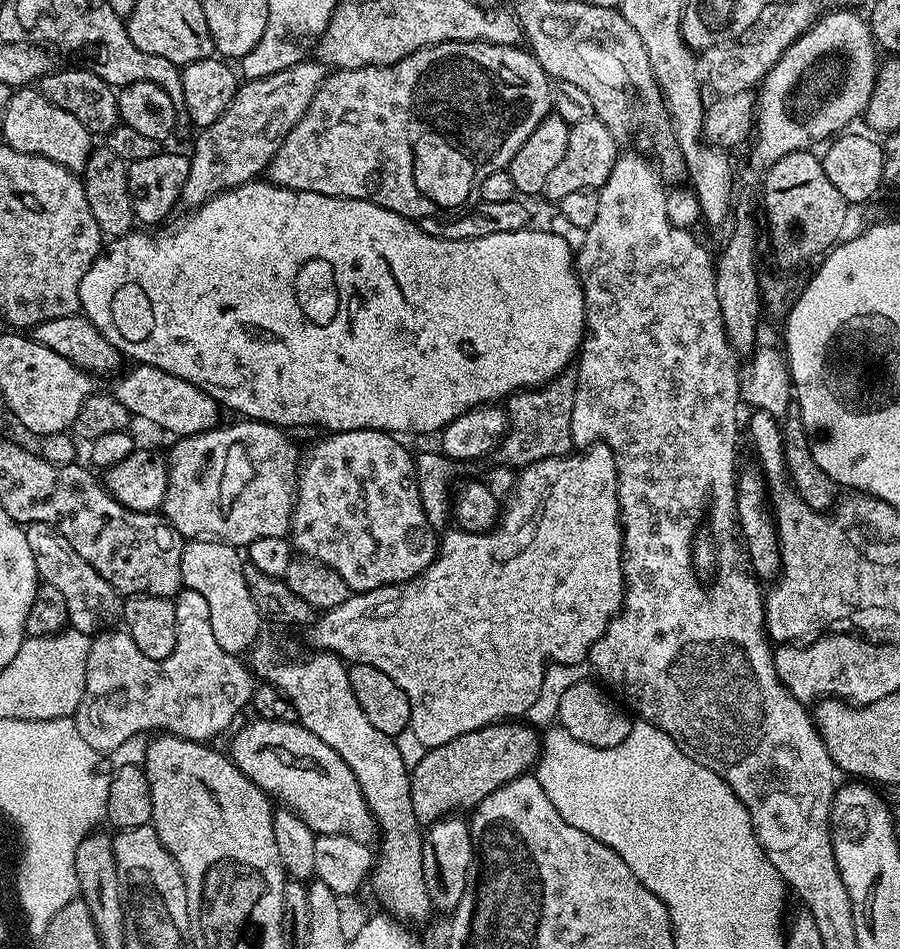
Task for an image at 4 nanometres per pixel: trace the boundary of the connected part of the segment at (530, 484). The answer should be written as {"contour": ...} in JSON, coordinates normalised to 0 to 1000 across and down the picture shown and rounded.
{"contour":[[[657,468],[654,472],[648,473],[647,478],[632,478],[629,481],[617,481],[616,483],[607,483],[599,485],[592,489],[577,494],[573,503],[573,513],[571,522],[559,532],[556,551],[544,561],[518,561],[514,558],[506,558],[507,561],[494,560],[488,566],[487,576],[484,579],[484,589],[481,590],[478,597],[472,603],[468,603],[466,607],[461,607],[458,611],[451,611],[448,615],[426,615],[422,620],[417,620],[410,624],[397,624],[388,627],[384,634],[380,634],[380,639],[371,639],[367,644],[359,646],[346,659],[347,674],[352,684],[357,687],[371,687],[379,695],[388,701],[392,700],[410,700],[416,702],[416,706],[424,706],[424,710],[429,710],[442,723],[442,727],[447,727],[447,731],[451,731],[451,736],[456,740],[456,767],[464,776],[466,781],[472,788],[486,788],[496,782],[504,782],[504,778],[509,778],[513,773],[518,773],[522,769],[531,769],[538,767],[541,763],[550,763],[552,761],[563,760],[566,757],[578,757],[581,750],[587,750],[596,742],[596,737],[600,733],[600,728],[604,725],[604,707],[609,704],[609,699],[614,695],[618,700],[640,700],[643,695],[647,698],[653,695],[653,687],[660,681],[660,677],[664,677],[664,672],[669,670],[673,664],[673,660],[681,653],[689,644],[689,638],[693,635],[693,558],[689,554],[689,530],[687,529],[687,512],[684,511],[684,484],[678,474],[678,470],[672,468]]]}

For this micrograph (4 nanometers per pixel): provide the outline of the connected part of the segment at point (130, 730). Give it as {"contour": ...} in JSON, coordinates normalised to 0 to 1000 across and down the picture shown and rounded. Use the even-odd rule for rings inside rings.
{"contour":[[[201,621],[194,628],[194,650],[198,653],[197,671],[193,685],[188,693],[171,695],[163,693],[153,681],[149,681],[149,672],[137,664],[116,666],[103,673],[100,689],[104,693],[104,704],[122,704],[122,721],[140,723],[147,731],[144,740],[158,736],[158,750],[149,750],[149,761],[122,761],[122,776],[113,776],[113,795],[123,792],[140,781],[160,773],[156,771],[181,771],[208,780],[228,783],[233,778],[247,772],[266,752],[267,748],[279,741],[284,714],[274,699],[268,697],[261,688],[248,686],[238,671],[237,661],[233,660],[233,639],[229,630],[218,622]]]}

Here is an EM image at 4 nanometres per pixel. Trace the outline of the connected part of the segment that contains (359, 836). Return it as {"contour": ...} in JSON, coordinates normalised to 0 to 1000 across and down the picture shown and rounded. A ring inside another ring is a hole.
{"contour":[[[288,757],[281,760],[281,763],[273,764],[258,780],[256,796],[264,811],[308,848],[331,858],[331,862],[336,862],[336,866],[340,866],[340,870],[344,870],[344,875],[352,881],[376,879],[393,883],[393,887],[412,890],[420,881],[418,863],[409,852],[407,841],[398,828],[398,820],[393,820],[393,811],[389,811],[389,807],[384,807],[384,803],[380,803],[380,799],[371,795],[371,790],[367,790],[362,782],[358,782],[358,778],[344,773],[344,769],[340,769],[331,761]]]}

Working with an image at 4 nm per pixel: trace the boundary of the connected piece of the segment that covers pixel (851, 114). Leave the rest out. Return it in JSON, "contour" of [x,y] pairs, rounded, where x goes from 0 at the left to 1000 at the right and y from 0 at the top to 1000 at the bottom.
{"contour":[[[917,12],[873,52],[843,90],[842,121],[838,128],[840,157],[836,160],[836,173],[843,179],[851,179],[879,160],[892,160],[907,154],[902,152],[914,153],[921,145],[937,140],[946,126],[954,128],[964,114],[976,75],[976,47],[969,40],[969,28],[959,16],[954,17],[954,12],[923,12]]]}

